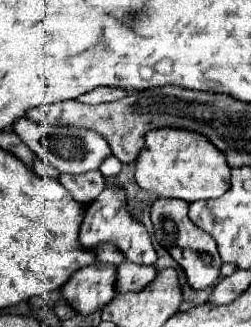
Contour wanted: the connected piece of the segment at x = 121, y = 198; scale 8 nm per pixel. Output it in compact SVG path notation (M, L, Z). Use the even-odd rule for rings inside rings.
M105 184L105 190L99 194L99 198L85 206L83 224L79 230L79 242L85 248L95 248L97 244L109 242L123 252L127 262L135 262L135 264L155 264L155 260L157 260L157 254L149 240L147 228L139 220L133 218L133 214L127 208L125 188L117 186L117 184Z

